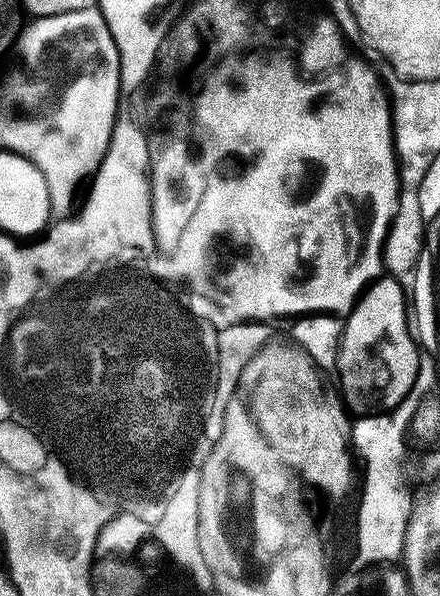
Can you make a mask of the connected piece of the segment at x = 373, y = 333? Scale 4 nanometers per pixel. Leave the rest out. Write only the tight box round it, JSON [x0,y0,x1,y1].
[339,275,420,413]

